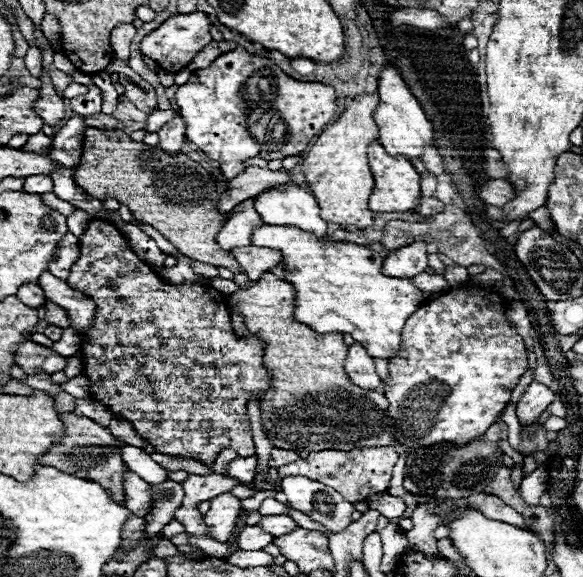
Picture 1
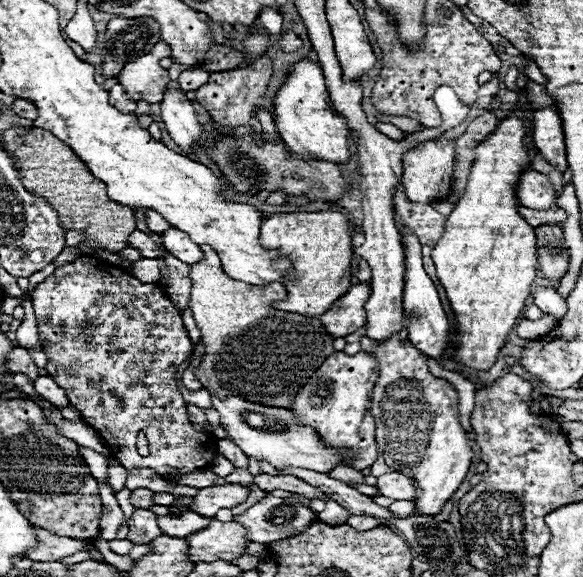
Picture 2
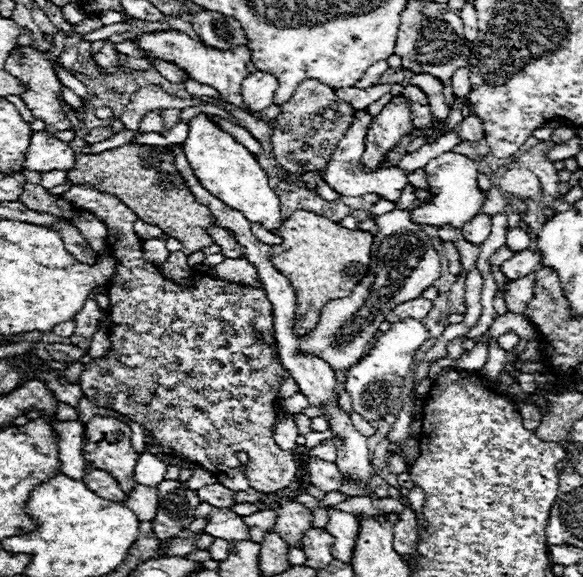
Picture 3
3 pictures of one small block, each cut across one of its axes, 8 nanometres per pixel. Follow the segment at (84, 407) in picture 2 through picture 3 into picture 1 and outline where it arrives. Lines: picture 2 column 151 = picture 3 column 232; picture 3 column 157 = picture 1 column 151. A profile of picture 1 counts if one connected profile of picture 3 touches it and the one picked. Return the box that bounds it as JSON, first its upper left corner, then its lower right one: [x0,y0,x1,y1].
[66,220,272,464]

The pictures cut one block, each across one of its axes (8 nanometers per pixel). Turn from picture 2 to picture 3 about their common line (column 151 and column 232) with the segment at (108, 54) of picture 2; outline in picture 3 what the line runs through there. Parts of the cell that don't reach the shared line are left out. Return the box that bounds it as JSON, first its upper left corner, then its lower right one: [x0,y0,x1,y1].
[186,10,248,50]

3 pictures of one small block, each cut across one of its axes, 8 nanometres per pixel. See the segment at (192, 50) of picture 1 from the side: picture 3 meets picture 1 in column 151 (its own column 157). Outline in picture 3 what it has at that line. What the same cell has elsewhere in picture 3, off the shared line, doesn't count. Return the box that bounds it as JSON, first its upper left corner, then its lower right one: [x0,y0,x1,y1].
[136,30,262,120]

